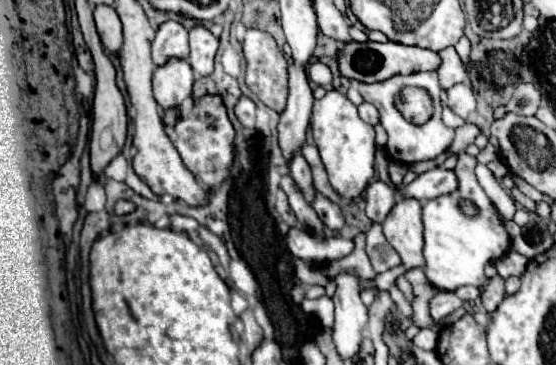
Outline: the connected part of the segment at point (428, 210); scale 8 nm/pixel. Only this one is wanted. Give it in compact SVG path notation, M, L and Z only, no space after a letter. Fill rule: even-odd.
M459 153L461 163L461 189L429 199L423 205L423 235L425 235L425 275L429 283L441 291L457 291L463 285L475 285L483 289L487 285L487 277L483 273L485 265L503 257L509 251L509 235L505 231L503 221L497 215L497 209L485 195L479 185L473 169L477 165L475 157L467 153ZM459 199L471 199L479 207L479 215L467 217L459 209Z

